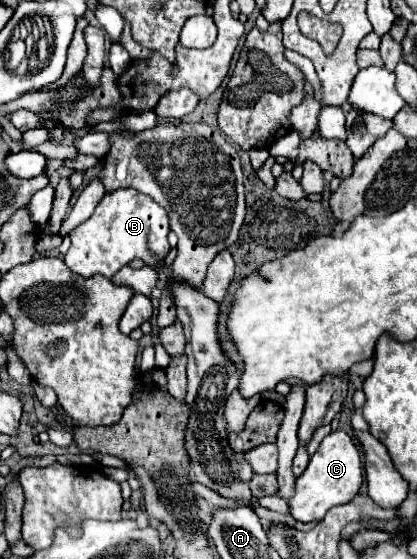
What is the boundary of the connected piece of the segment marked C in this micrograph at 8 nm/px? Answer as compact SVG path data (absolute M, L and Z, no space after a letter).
M344 430L330 432L316 454L310 458L310 464L302 476L296 478L296 488L294 496L288 502L290 506L290 516L296 522L312 522L312 520L322 520L324 514L338 504L348 504L360 490L364 480L364 464L360 450L354 446L350 434Z

